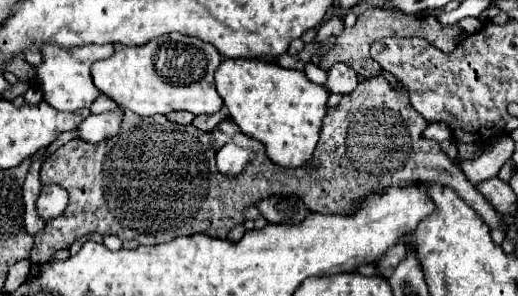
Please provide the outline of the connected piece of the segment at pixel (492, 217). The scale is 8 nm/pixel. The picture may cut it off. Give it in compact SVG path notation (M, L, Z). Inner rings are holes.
M378 75L358 83L358 87L352 93L344 95L342 101L346 103L328 109L322 123L318 149L314 151L312 163L306 163L304 169L282 169L274 165L266 157L262 143L254 143L250 137L246 137L238 129L238 125L234 125L232 119L222 121L210 133L202 133L192 125L172 123L164 115L138 117L136 113L126 111L118 135L114 135L110 141L88 143L82 139L72 139L44 159L40 169L40 183L62 185L70 193L70 199L66 211L56 219L46 221L44 233L36 233L30 261L46 263L54 257L56 251L70 249L70 245L76 239L94 231L98 231L104 237L116 235L122 241L136 239L140 245L158 245L194 233L226 239L232 227L246 221L244 211L270 195L288 195L288 193L298 195L304 201L304 205L314 213L352 213L358 201L364 201L372 193L380 193L390 187L408 187L424 181L438 181L442 185L452 187L480 217L484 217L490 229L500 227L500 215L482 197L482 193L478 193L478 189L464 177L458 165L444 155L438 141L424 137L424 129L428 127L428 123L410 105L404 85L400 91L394 91L390 83L382 75ZM226 143L252 149L250 165L246 165L246 169L238 173L238 177L226 177L216 169L216 153ZM356 153L358 153L358 171L356 169L352 171L352 163L356 165L356 157L352 155Z

